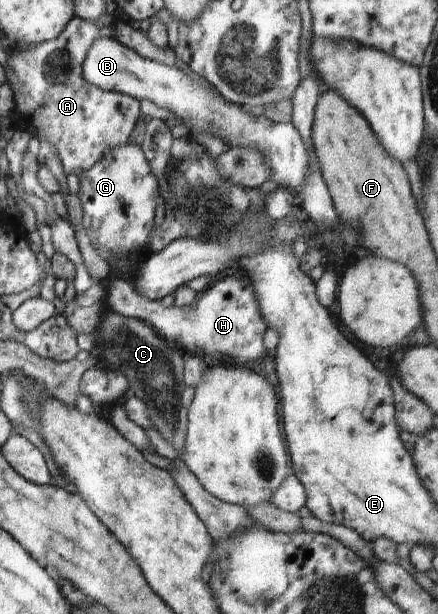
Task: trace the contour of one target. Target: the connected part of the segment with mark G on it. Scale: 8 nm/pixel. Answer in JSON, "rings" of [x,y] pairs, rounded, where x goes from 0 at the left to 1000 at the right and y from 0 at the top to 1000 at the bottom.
{"rings":[[[290,233],[249,241],[242,251],[201,274],[180,275],[180,311],[174,313],[189,353],[185,366],[208,391],[208,399],[235,415],[281,420],[331,399],[354,363],[354,321],[361,296],[320,236]]]}

